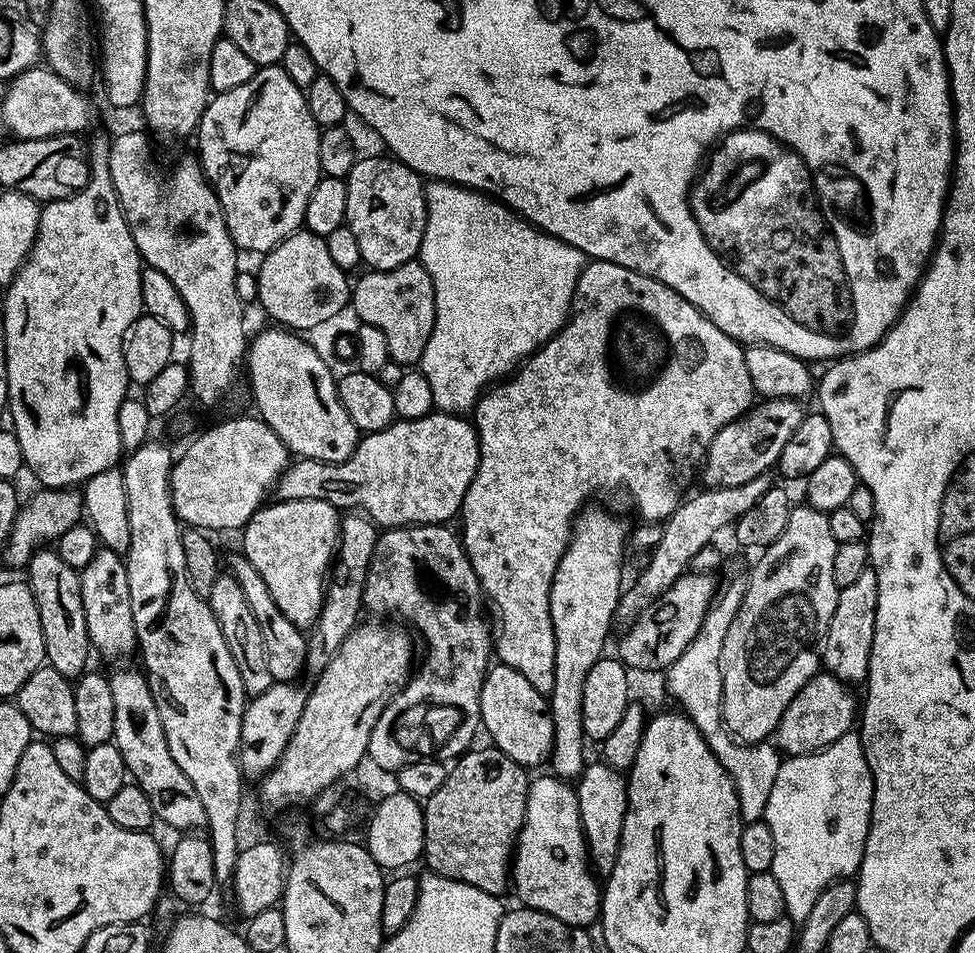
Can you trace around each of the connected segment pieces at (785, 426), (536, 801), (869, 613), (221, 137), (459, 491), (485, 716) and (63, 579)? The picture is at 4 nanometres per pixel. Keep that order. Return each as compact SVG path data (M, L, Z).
M761 399L753 403L747 412L738 419L722 426L710 442L708 452L702 465L702 480L710 488L725 488L726 486L742 486L754 478L765 475L775 469L780 462L782 450L786 450L786 442L794 438L794 430L804 421L805 409L800 409L801 401Z
M547 775L537 780L535 777L528 785L524 825L514 849L516 892L523 907L550 913L567 924L588 926L600 915L602 896L594 885L580 884L584 880L586 849L576 793L571 783Z
M869 567L862 570L862 575L852 585L839 589L836 609L830 618L828 633L822 645L823 667L831 676L844 681L845 685L863 685L867 681L877 610L878 578Z
M257 67L254 78L250 78L250 82L245 82L243 86L237 86L234 90L217 92L209 99L200 119L200 127L194 133L194 141L196 140L197 146L200 147L200 153L198 153L200 167L204 170L204 177L211 184L212 189L216 191L216 197L222 206L222 214L226 218L226 226L230 230L230 238L241 253L260 252L259 254L267 254L277 248L287 236L291 236L293 232L301 231L306 214L306 202L310 202L310 194L314 191L314 186L318 186L322 175L318 158L318 142L322 129L314 122L304 93L305 89L299 88L283 67Z
M433 410L427 416L422 418L414 418L413 420L397 419L389 428L383 428L377 432L370 432L361 435L356 442L354 454L350 454L350 458L346 458L341 464L327 464L326 462L318 462L317 460L306 460L296 458L289 463L284 469L284 473L280 475L274 489L276 500L325 500L330 502L338 510L359 510L363 515L369 516L381 529L389 528L406 528L409 524L444 524L452 515L459 513L464 507L464 499L466 498L466 490L470 486L470 482L474 478L474 474L478 470L478 462L480 461L480 438L476 431L475 423L471 419L465 418L460 414L450 412L442 412Z
M497 663L494 670L484 675L480 691L480 722L488 731L491 743L502 754L525 766L540 764L549 759L554 738L554 726L549 701L518 670Z
M41 550L29 558L26 583L34 594L38 618L42 622L44 659L47 667L58 670L66 679L75 681L83 676L88 664L90 641L86 630L86 610L82 610L82 586L77 569L66 566L55 550Z

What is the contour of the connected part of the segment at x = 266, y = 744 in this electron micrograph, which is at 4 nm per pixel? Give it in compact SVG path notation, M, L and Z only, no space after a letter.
M273 682L265 692L251 697L245 703L238 759L241 769L249 777L251 777L250 775L259 777L261 774L267 773L268 769L273 768L282 758L282 754L298 726L298 718L302 718L306 699L305 689L296 687L300 686L292 682Z

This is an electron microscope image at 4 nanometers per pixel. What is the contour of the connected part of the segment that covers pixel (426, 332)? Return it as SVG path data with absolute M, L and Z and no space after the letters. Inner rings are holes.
M419 262L403 264L385 272L368 270L365 273L357 284L355 281L351 285L351 311L356 311L360 324L378 326L378 330L382 330L386 346L390 349L389 360L405 366L419 365L426 342L430 342L436 317L434 282L430 274L426 274L423 264Z

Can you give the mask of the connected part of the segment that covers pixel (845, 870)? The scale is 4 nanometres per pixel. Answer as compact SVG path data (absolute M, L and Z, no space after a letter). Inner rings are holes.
M859 731L842 734L821 752L788 756L778 770L763 815L774 834L772 873L786 894L786 916L802 922L818 894L835 880L859 873L872 821L872 775Z

